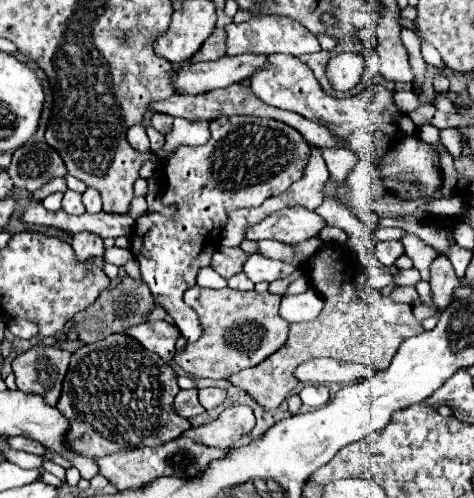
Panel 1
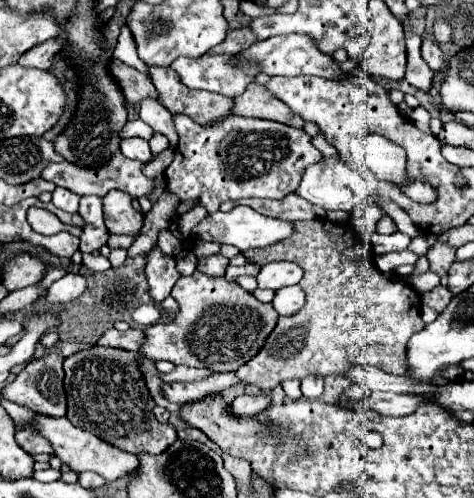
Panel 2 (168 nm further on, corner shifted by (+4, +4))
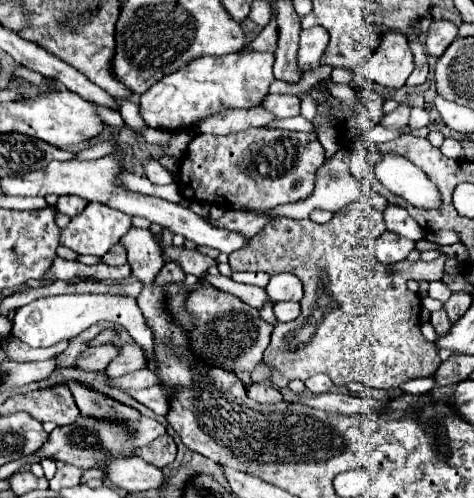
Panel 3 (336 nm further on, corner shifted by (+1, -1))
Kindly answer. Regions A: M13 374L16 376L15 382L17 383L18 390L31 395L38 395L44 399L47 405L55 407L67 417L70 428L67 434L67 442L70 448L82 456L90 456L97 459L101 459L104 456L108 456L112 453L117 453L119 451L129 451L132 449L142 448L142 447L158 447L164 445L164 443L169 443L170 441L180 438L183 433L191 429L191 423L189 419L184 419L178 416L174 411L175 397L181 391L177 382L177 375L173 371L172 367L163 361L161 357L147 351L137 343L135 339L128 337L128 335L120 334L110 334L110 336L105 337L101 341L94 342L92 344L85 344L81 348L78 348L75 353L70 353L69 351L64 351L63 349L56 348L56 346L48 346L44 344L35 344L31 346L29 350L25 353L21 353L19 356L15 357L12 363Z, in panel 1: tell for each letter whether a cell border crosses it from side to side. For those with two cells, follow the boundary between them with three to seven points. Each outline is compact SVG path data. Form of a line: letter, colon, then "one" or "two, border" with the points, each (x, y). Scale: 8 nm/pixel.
A: two, border (71, 353), (62, 381), (61, 394), (55, 406)

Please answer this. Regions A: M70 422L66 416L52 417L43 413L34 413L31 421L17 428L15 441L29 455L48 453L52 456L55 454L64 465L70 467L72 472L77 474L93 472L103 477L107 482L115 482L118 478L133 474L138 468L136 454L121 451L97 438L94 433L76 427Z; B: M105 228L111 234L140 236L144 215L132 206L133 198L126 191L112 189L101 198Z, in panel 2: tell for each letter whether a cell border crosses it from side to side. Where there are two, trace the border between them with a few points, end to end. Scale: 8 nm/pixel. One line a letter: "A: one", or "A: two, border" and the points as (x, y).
A: two, border (20, 426), (35, 429), (48, 441), (54, 453)
B: one

